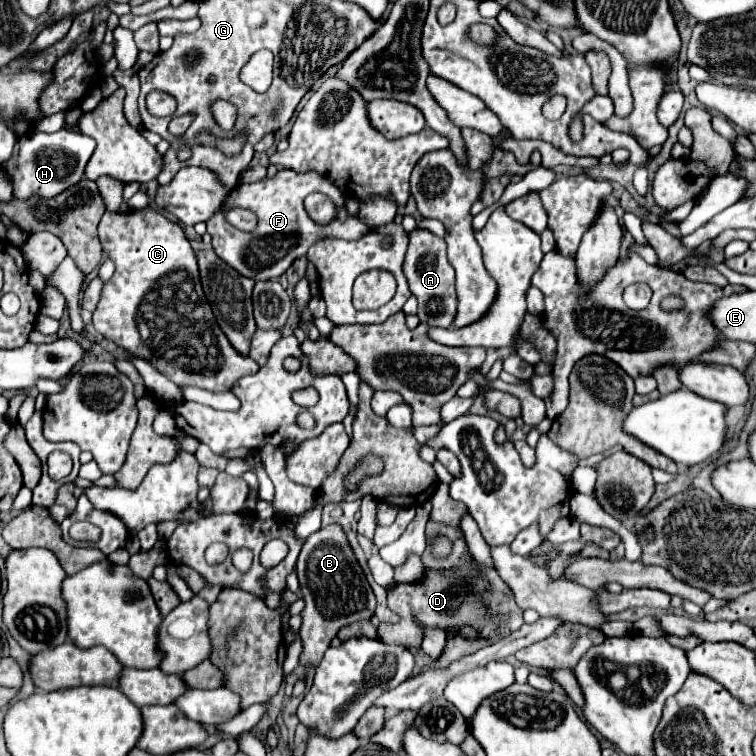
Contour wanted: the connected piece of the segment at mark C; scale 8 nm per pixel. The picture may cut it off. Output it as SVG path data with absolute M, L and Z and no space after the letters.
M139 209L129 213L105 213L99 223L99 239L103 251L113 259L115 273L103 283L101 299L93 311L95 329L109 341L125 347L131 355L149 361L159 373L177 385L193 385L207 391L229 391L233 381L259 371L259 365L229 345L225 333L219 329L209 303L205 301L195 253L183 233L183 227L163 217L153 209Z

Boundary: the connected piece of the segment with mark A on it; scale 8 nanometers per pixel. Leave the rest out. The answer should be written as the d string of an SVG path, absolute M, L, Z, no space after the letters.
M415 229L409 235L409 249L403 261L403 273L409 283L409 291L417 297L417 317L429 327L449 327L457 313L455 295L455 271L447 261L447 245L441 237L429 231Z

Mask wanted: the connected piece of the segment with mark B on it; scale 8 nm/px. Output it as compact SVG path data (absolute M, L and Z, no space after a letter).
M329 525L313 533L303 545L297 559L297 575L301 585L301 595L305 599L303 609L303 667L311 669L323 657L325 649L329 649L331 641L337 637L337 631L343 625L349 625L359 619L371 619L375 611L375 595L349 547L349 541L339 525Z

